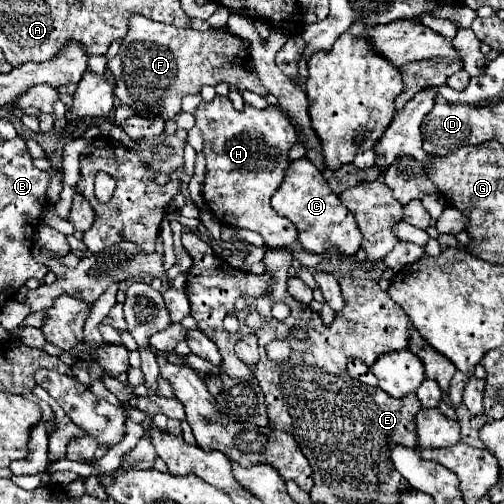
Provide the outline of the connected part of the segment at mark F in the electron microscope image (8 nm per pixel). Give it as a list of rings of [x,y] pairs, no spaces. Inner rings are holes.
[[[133,15],[129,19],[129,33],[121,43],[121,49],[115,59],[107,61],[107,69],[115,75],[115,99],[119,99],[123,105],[133,107],[137,111],[137,117],[161,117],[165,123],[173,119],[181,111],[181,99],[185,95],[197,93],[203,85],[217,85],[217,83],[229,83],[239,87],[239,91],[253,91],[259,95],[267,95],[265,87],[261,85],[257,73],[253,71],[249,59],[245,61],[239,55],[241,41],[231,34],[213,31],[193,31],[191,28],[169,27],[165,23],[157,23],[139,15]]]

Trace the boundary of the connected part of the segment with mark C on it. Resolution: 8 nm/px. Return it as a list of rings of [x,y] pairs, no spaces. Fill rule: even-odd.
[[[307,157],[289,163],[281,187],[271,197],[271,205],[279,215],[285,215],[297,225],[299,243],[309,253],[321,255],[329,247],[337,247],[343,255],[353,255],[361,249],[363,237],[357,227],[357,221],[353,219],[353,213],[341,203],[339,195],[333,193],[327,179],[313,163],[309,163]]]

